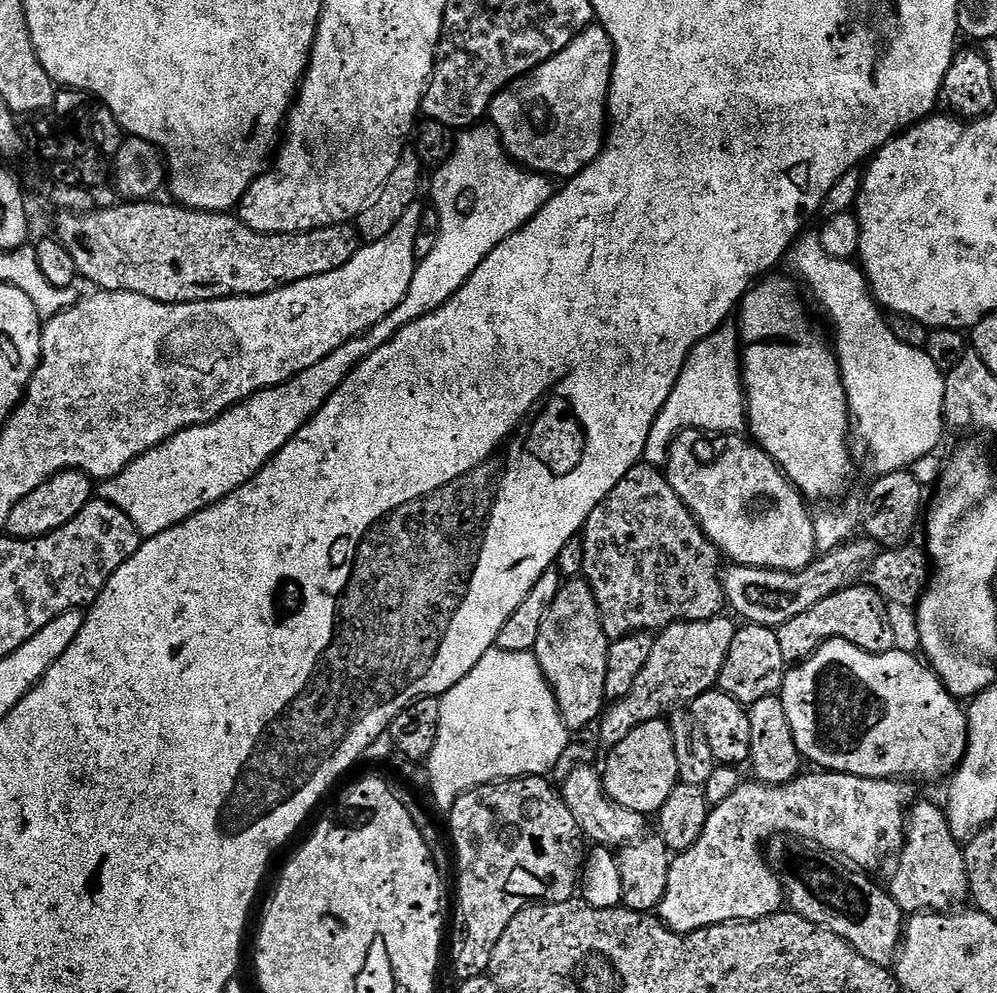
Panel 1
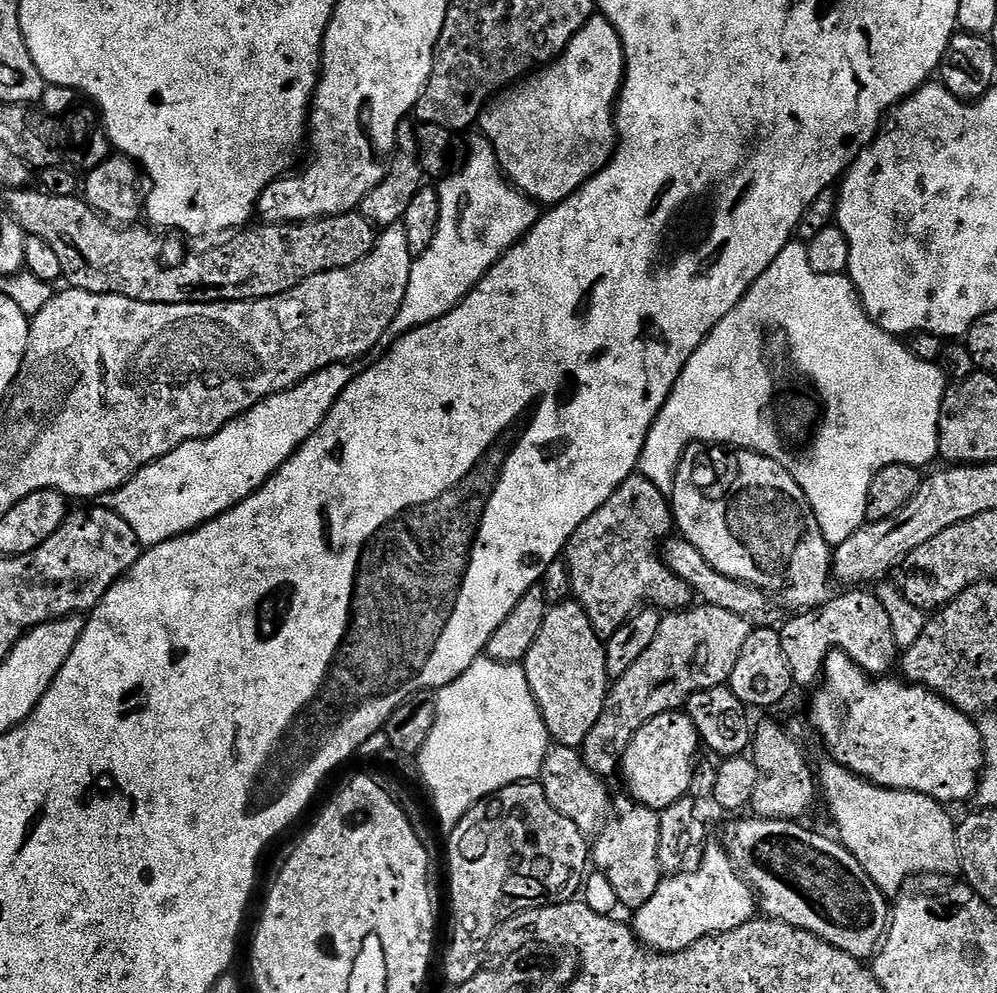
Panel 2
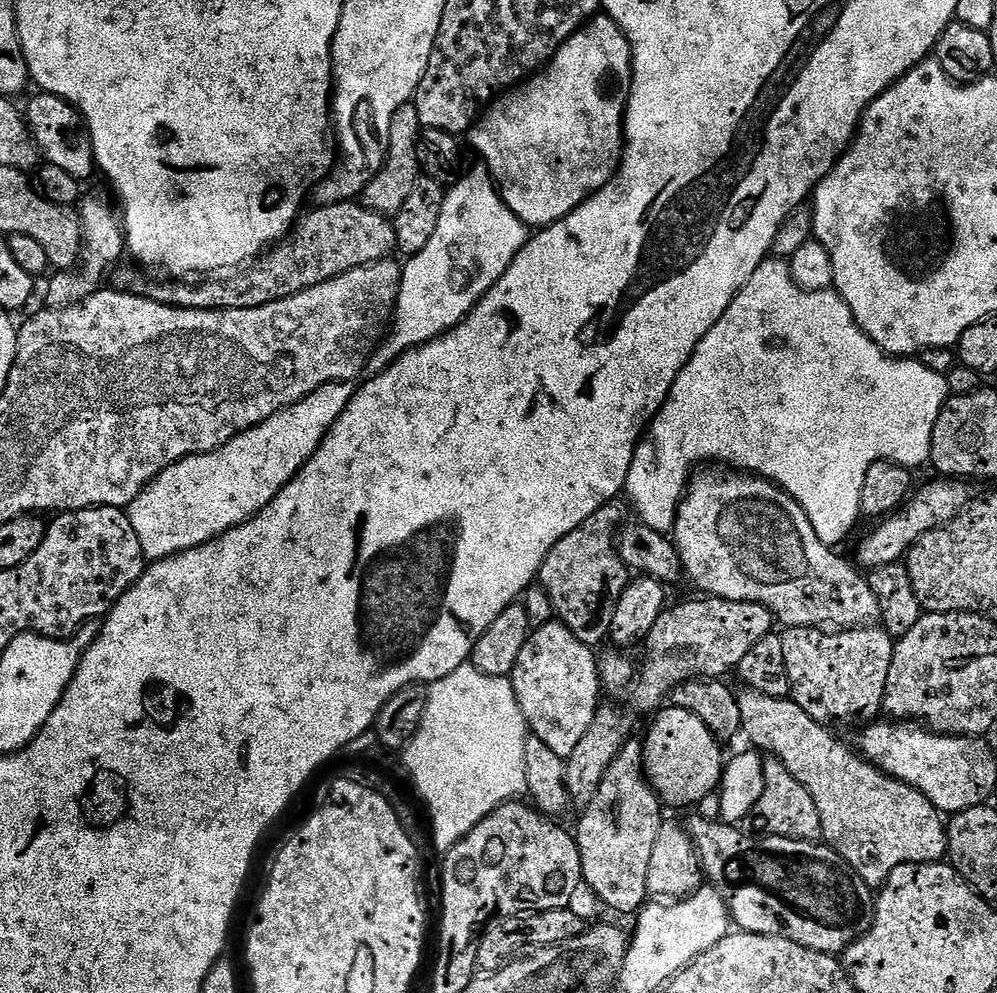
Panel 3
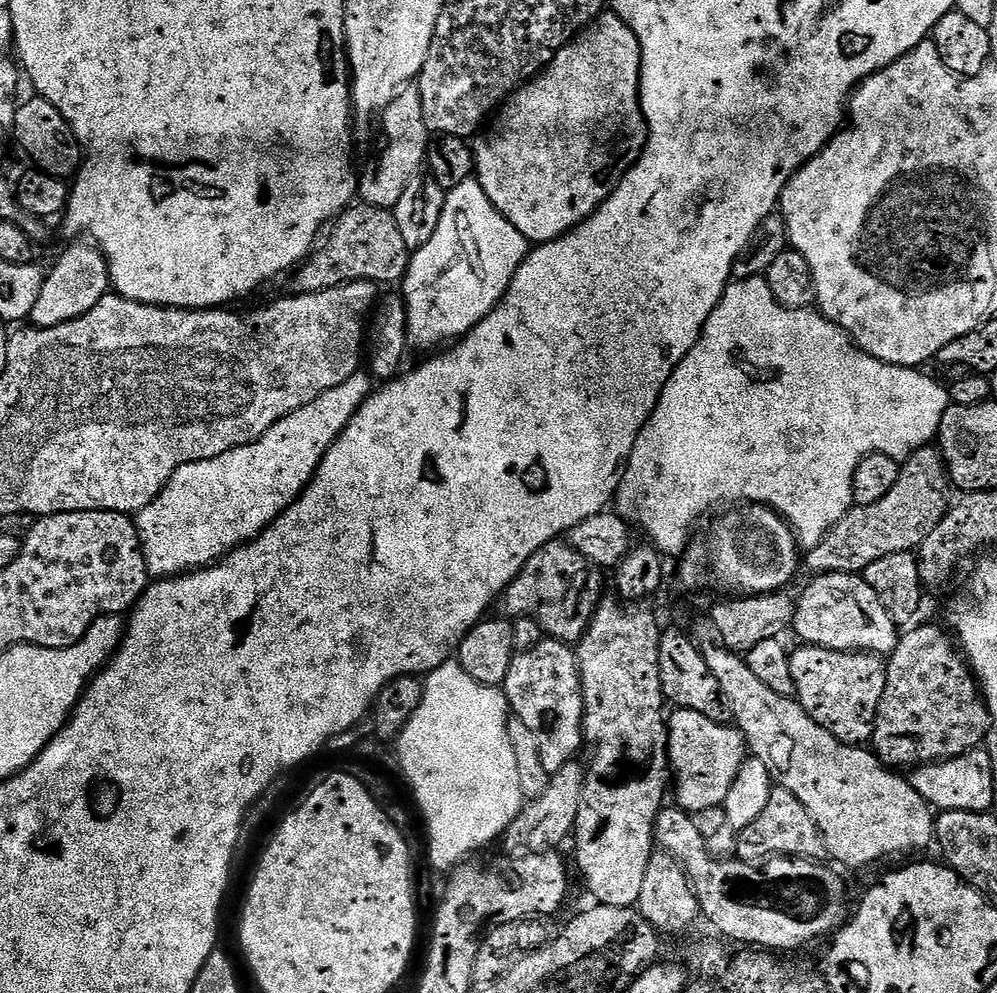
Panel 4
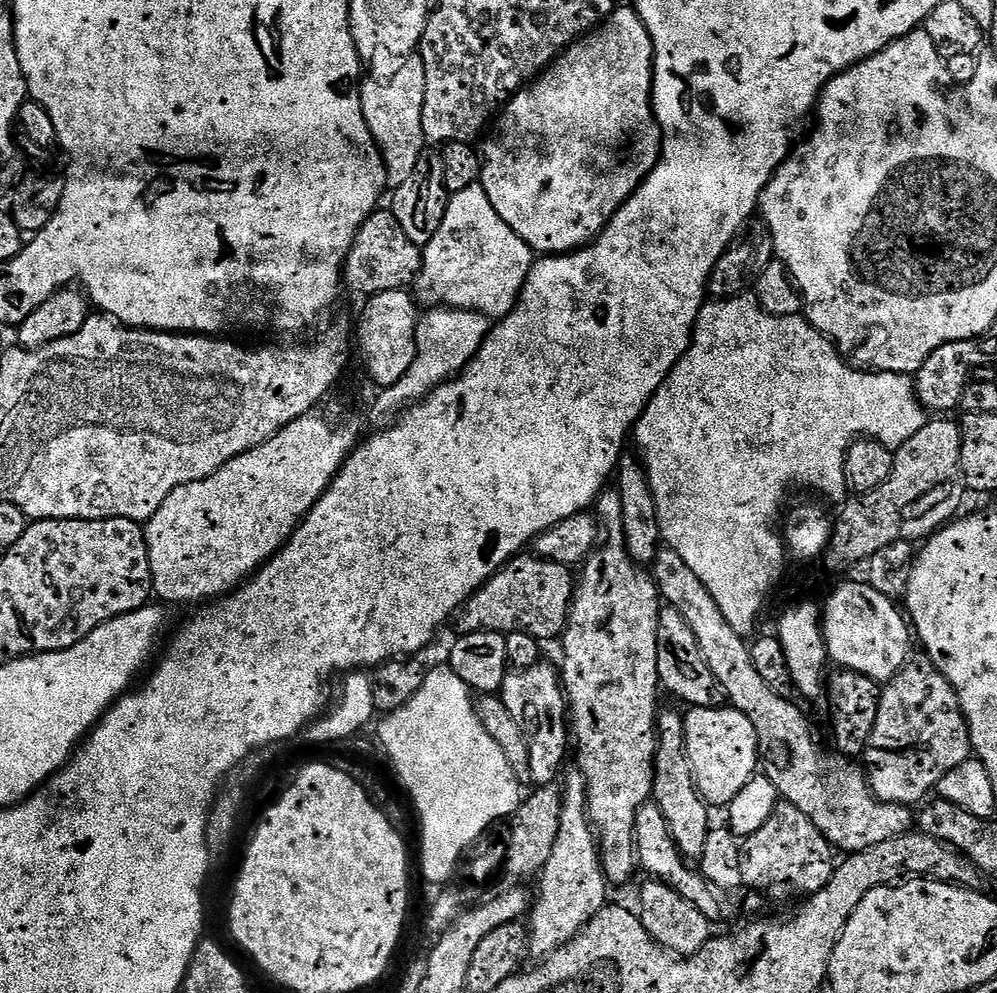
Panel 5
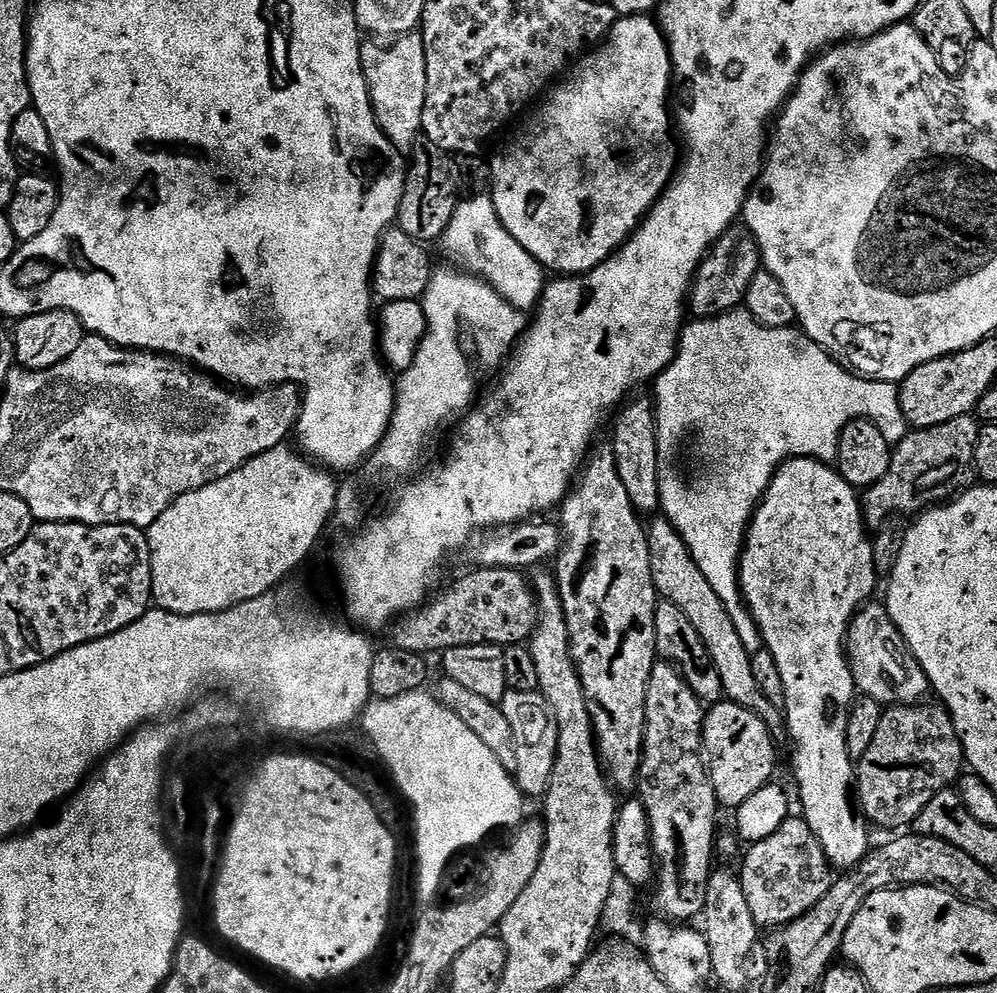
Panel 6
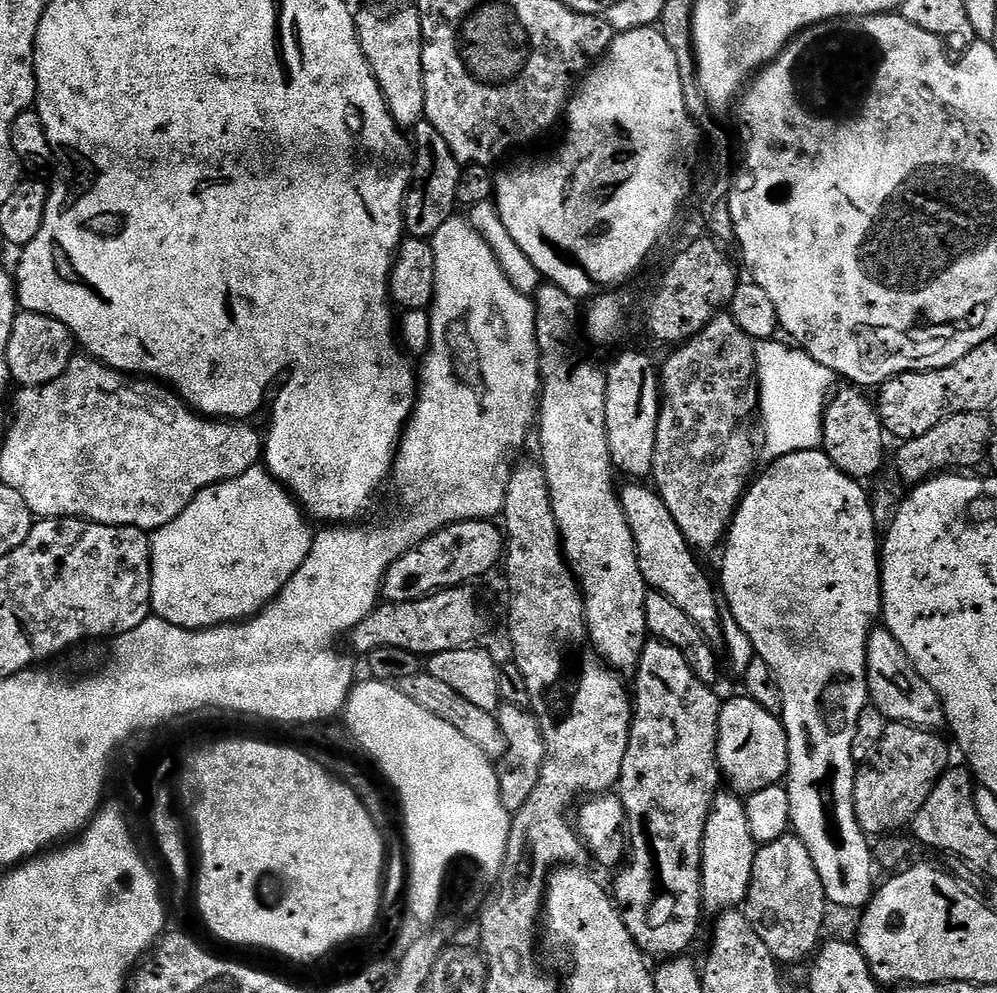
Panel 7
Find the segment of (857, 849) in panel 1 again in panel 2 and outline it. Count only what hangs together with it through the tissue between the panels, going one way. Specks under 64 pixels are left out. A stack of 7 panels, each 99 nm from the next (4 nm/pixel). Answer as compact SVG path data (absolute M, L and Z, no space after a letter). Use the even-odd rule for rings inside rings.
M709 843L705 847L704 856L694 871L665 875L661 879L658 890L654 890L654 898L650 898L650 902L646 902L646 906L635 909L634 931L637 940L645 948L654 952L681 952L694 946L694 942L698 942L704 936L717 936L720 932L734 930L738 926L750 922L757 915L756 894L733 866L727 848L719 843L711 844Z

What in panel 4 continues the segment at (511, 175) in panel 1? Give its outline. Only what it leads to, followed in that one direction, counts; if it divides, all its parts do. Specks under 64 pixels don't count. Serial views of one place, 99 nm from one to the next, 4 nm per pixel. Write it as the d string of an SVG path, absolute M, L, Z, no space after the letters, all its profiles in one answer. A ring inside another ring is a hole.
M473 178L462 182L462 186L454 186L447 189L444 198L444 209L442 210L442 218L438 218L438 230L434 230L430 242L426 242L426 246L415 249L411 253L408 261L408 275L402 281L402 297L405 306L408 308L408 343L413 349L416 348L432 348L434 350L438 344L447 342L455 342L470 331L474 326L478 326L478 322L482 322L482 318L486 318L486 314L490 314L498 306L498 302L506 294L506 290L510 286L510 282L514 278L514 274L518 270L518 266L522 266L522 262L527 258L530 251L530 242L520 231L503 216L494 206L494 202L490 202L490 198L486 194L486 190L482 190L480 181ZM361 370L346 378L342 386L334 386L334 390L318 394L314 402L302 406L302 410L294 410L294 414L270 426L270 430L266 430L266 434L262 434L262 438L258 438L253 444L238 446L234 450L226 450L226 454L218 454L218 458L190 462L174 470L160 496L154 498L154 502L150 502L150 506L146 506L135 517L149 575L167 579L185 572L194 572L197 568L206 568L262 534L262 530L271 526L304 493L304 488L314 478L330 446L334 446L334 442L346 430L354 414L358 414L358 410L373 391L373 377Z

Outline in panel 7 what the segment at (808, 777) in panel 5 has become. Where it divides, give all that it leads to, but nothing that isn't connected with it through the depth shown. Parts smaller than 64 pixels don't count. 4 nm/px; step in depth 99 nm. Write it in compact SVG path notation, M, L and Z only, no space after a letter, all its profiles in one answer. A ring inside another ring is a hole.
M628 482L619 489L620 501L630 522L630 530L634 534L634 546L638 550L638 566L642 570L642 578L653 592L666 594L674 606L680 607L702 630L704 637L713 642L724 639L724 624L720 620L722 600L718 595L717 585L704 573L699 564L697 553L688 544L688 539L678 530L678 522L674 522L674 514L666 510L666 502L662 502L660 493L655 487L644 482Z

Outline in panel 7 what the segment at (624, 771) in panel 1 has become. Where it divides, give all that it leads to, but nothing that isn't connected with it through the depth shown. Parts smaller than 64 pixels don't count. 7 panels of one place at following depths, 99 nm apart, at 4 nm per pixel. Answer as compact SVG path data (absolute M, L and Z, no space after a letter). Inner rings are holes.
M747 694L732 696L720 705L716 763L727 787L747 798L758 790L780 784L788 775L788 739L783 719L762 710Z

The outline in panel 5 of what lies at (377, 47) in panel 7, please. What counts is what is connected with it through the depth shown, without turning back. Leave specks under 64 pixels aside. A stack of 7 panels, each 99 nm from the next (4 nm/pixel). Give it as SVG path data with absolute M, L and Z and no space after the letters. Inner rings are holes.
M419 54L405 56L399 61L396 73L384 80L365 79L358 91L366 126L380 148L388 171L388 184L400 188L418 166L418 158L426 150L422 130L422 106L426 106L426 66Z

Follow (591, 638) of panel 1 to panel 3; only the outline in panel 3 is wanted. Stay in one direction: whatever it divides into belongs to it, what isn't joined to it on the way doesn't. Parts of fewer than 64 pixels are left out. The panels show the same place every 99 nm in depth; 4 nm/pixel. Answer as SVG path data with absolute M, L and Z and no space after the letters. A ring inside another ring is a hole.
M553 622L535 629L528 637L526 646L522 646L522 654L518 654L518 662L510 677L514 694L518 698L518 706L526 718L531 735L546 742L546 746L550 746L554 754L565 758L574 754L578 742L586 735L586 730L590 730L590 722L594 722L596 712L602 707L600 666L597 653L592 652L595 652L593 645L578 642L578 638L574 638L574 634L565 624Z

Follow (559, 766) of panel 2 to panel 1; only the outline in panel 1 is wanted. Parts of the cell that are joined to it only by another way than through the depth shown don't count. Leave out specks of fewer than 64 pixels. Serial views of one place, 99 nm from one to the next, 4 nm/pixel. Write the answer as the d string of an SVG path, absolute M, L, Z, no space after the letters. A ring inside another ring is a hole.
M575 767L562 780L562 795L570 814L574 814L574 822L578 822L585 841L596 846L623 846L632 844L645 835L645 813L638 810L626 810L626 806L618 806L606 794L604 777L595 767ZM564 786L564 788L563 788ZM593 840L593 841L592 841Z

